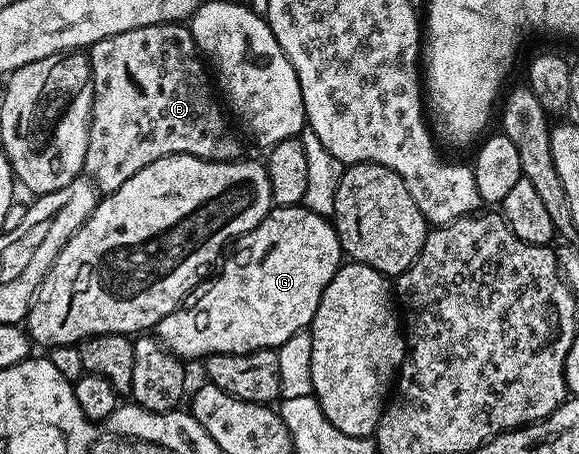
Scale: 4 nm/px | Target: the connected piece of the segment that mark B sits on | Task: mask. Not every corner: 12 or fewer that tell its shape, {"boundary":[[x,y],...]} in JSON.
{"boundary":[[190,27],[91,45],[83,172],[244,155]]}

